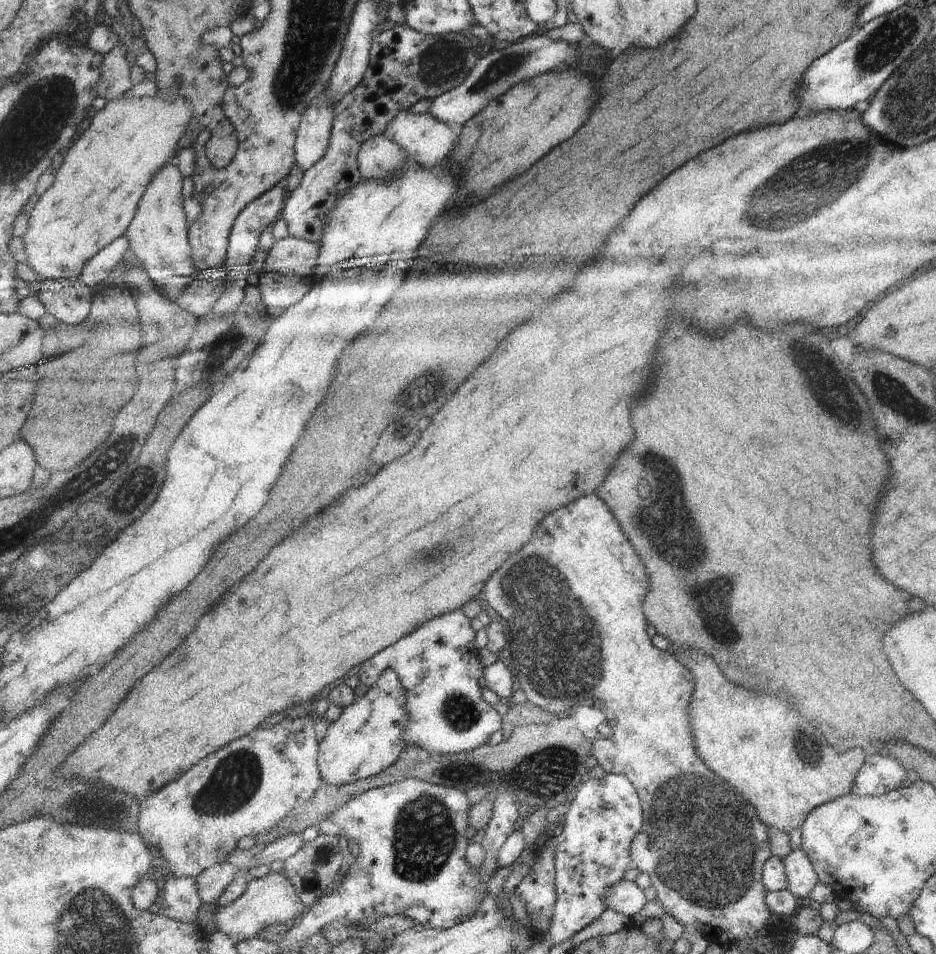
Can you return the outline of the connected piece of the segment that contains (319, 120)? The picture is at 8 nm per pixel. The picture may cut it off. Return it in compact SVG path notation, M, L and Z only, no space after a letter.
M311 104L311 108L302 115L303 122L296 138L295 158L296 164L303 172L313 168L327 154L332 137L335 109L335 104Z

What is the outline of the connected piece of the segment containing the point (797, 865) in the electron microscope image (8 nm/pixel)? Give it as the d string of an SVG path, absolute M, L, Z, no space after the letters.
M799 848L781 860L787 879L786 889L796 899L807 899L807 894L818 882L810 860L807 860L805 853Z

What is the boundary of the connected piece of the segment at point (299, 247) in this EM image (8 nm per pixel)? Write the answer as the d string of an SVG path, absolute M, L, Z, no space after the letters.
M287 237L275 242L265 260L265 268L259 274L259 290L261 300L267 306L291 306L291 302L298 303L315 284L315 268L319 266L321 244L313 244L307 240L297 240Z

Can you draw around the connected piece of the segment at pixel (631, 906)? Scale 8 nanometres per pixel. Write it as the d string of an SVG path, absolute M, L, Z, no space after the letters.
M623 879L621 882L610 886L606 892L606 905L609 909L613 909L615 912L623 913L628 917L633 918L637 912L641 912L647 904L647 898L635 898L633 894L639 892L641 894L641 888L637 887L635 881L629 881Z

